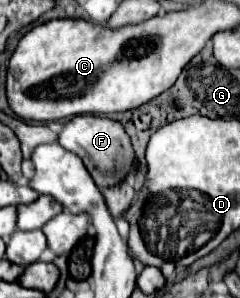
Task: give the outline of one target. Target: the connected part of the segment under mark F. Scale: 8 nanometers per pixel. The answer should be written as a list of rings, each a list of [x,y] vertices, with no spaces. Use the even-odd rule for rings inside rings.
[[[83,114],[83,116],[71,118],[63,126],[63,130],[59,134],[59,144],[65,150],[77,154],[83,160],[85,168],[95,178],[95,182],[97,182],[99,188],[119,184],[125,176],[129,176],[129,172],[133,168],[133,162],[135,162],[135,154],[133,154],[129,136],[125,134],[123,126],[119,122],[115,122],[115,120],[101,118],[101,116]]]

